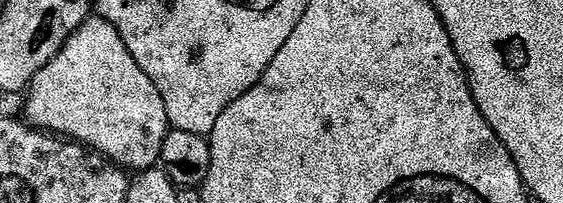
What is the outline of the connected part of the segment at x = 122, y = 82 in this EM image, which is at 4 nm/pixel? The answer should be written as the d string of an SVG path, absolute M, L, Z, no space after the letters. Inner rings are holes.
M89 18L65 42L63 49L55 53L53 60L43 65L39 73L35 73L25 97L24 118L30 127L83 143L105 158L112 159L122 169L134 167L132 170L140 173L158 166L163 141L171 130L163 97L155 81L151 81L151 77L147 77L147 73L143 73L143 69L135 65L135 57L131 57L127 45L123 45L119 29L115 29L115 25L111 25L106 19Z

